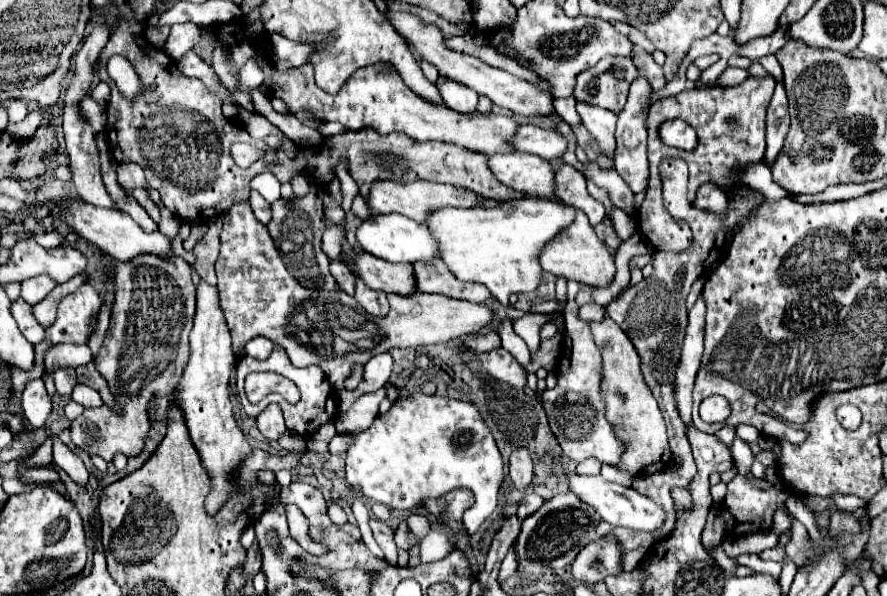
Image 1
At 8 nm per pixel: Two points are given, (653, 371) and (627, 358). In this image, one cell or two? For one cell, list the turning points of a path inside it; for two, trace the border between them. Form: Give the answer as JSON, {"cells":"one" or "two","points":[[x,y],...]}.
{"cells":"two","points":[[606,312],[628,335],[628,338],[630,338],[640,355],[642,374],[654,398],[657,400],[660,412],[665,420],[670,449]]}

